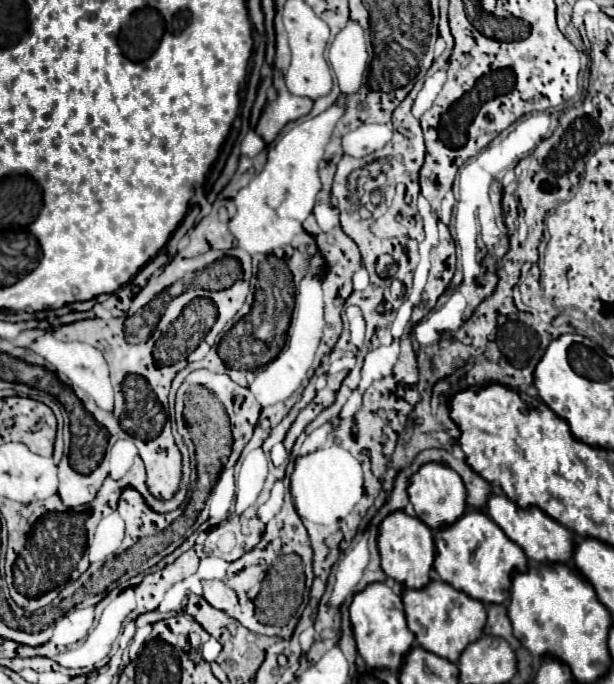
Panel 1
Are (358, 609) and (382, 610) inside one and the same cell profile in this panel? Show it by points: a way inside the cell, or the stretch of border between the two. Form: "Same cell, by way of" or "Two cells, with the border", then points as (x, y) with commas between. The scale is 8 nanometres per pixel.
Same cell, by way of (367, 607)

